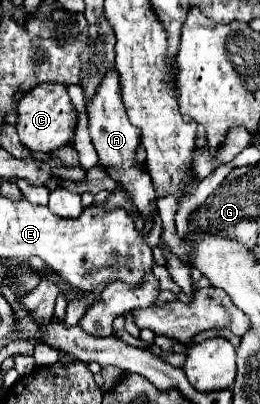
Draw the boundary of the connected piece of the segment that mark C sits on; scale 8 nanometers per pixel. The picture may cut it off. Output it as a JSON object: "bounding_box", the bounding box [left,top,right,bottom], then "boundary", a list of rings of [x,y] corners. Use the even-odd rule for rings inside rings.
{"bounding_box":[16,82,76,154],"boundary":[[[44,82],[30,90],[28,96],[20,100],[16,106],[18,120],[16,120],[16,132],[20,136],[20,142],[26,144],[28,150],[42,150],[44,154],[50,154],[58,148],[62,148],[72,136],[76,126],[76,110],[72,108],[72,100],[66,92],[64,84],[58,82]]]}

